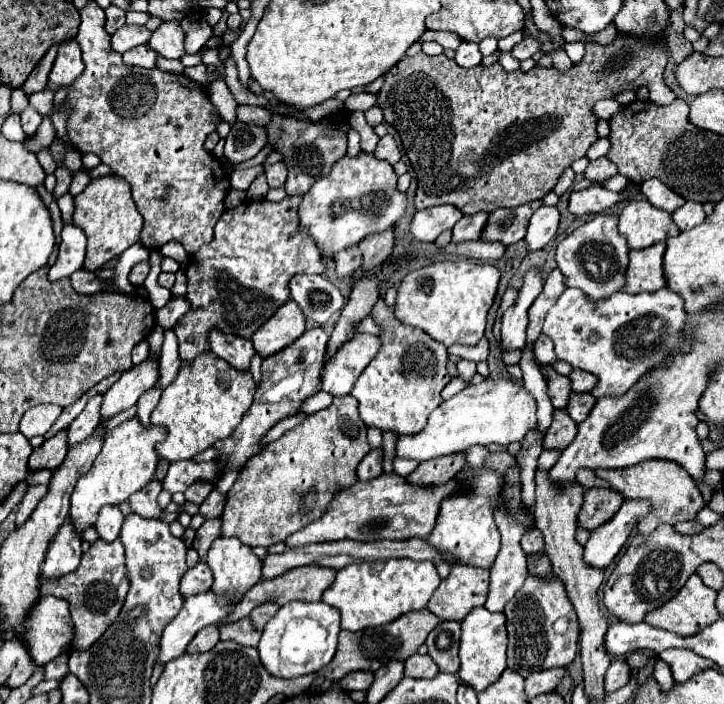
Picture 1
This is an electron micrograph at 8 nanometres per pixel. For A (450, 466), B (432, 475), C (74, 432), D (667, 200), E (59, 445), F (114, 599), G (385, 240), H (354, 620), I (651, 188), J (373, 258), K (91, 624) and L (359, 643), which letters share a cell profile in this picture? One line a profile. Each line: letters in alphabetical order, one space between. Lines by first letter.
A B
C
D I
E
F K
G J
H
L

